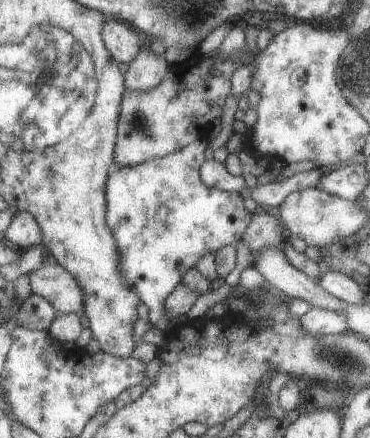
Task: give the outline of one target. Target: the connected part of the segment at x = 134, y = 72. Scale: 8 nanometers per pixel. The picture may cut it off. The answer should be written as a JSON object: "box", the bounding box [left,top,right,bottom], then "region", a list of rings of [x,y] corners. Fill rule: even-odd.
{"box":[123,48,168,92],"region":[[[139,48],[137,56],[129,62],[123,74],[124,90],[147,92],[155,88],[163,80],[168,66],[165,58],[154,54],[150,48]]]}

